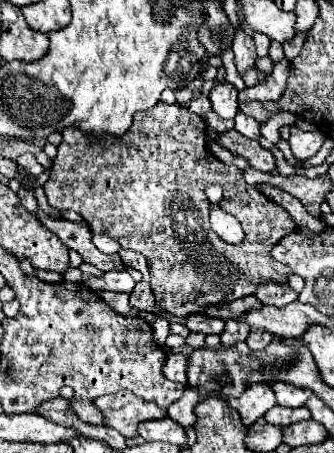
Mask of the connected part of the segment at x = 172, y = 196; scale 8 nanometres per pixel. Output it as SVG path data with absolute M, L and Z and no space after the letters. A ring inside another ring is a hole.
M159 102L155 108L135 114L131 128L121 138L105 136L103 142L93 142L81 130L65 128L61 132L63 142L57 148L51 176L43 184L47 200L55 210L59 212L75 210L89 222L91 232L95 234L105 232L111 238L115 238L123 248L147 256L155 300L161 310L173 316L199 314L207 304L231 302L255 294L261 280L275 280L287 284L287 274L291 274L287 266L271 258L269 250L283 236L297 230L295 222L279 204L265 198L257 188L247 186L237 166L227 166L213 156L209 158L207 164L197 162L197 158L207 154L205 130L207 126L201 116L189 112L181 104L165 104L165 102ZM209 184L223 186L223 200L219 202L219 208L237 216L237 220L243 226L245 238L237 246L223 242L211 230L209 212L213 204L205 196L205 188Z

